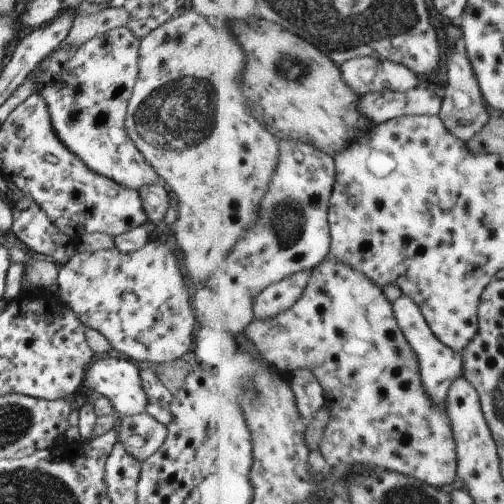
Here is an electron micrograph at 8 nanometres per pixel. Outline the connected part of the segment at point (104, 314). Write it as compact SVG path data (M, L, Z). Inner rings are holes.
M155 236L142 248L130 253L120 252L116 247L84 254L74 252L68 262L59 267L57 289L60 300L86 327L100 332L116 352L126 354L130 361L154 364L191 357L193 352L196 341L194 332L198 324L192 306L192 294L184 281L174 246Z

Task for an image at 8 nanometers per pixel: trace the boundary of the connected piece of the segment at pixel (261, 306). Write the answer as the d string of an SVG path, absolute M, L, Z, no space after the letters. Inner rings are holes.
M313 271L300 272L264 290L256 302L256 318L276 318L294 308L307 292L307 286L311 284L314 276Z

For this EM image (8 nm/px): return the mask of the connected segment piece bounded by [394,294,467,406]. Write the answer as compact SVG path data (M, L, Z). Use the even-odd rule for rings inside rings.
M402 294L399 299L395 300L394 306L400 326L403 328L404 334L408 336L412 348L416 350L415 365L419 365L420 370L422 370L424 386L428 386L428 394L432 394L432 398L436 402L440 402L440 406L447 406L452 385L466 376L467 359L464 358L462 352L448 346L432 330L431 323L428 322L426 315L423 313L423 307L415 299Z

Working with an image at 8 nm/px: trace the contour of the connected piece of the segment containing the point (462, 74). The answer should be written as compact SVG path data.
M465 42L452 44L449 50L447 60L449 71L447 72L449 83L447 86L447 96L441 112L444 122L448 124L448 128L452 130L452 134L456 134L460 140L472 140L479 132L482 132L486 125L492 120L492 115L496 113L484 97L472 56L468 52L468 46Z

